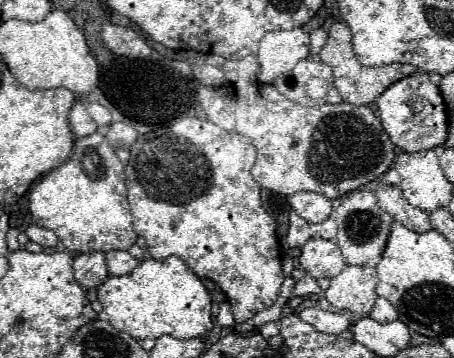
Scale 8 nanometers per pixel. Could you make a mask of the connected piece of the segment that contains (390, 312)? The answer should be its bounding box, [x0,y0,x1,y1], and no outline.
[370,298,398,322]

